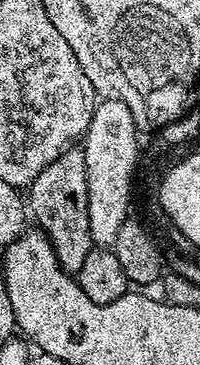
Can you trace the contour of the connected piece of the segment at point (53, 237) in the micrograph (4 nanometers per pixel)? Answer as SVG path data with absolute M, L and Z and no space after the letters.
M80 148L63 150L52 164L42 168L33 180L30 193L30 210L42 227L48 239L52 241L54 252L66 273L79 275L86 256L94 249L90 232L90 217L87 212L87 176L84 151Z

